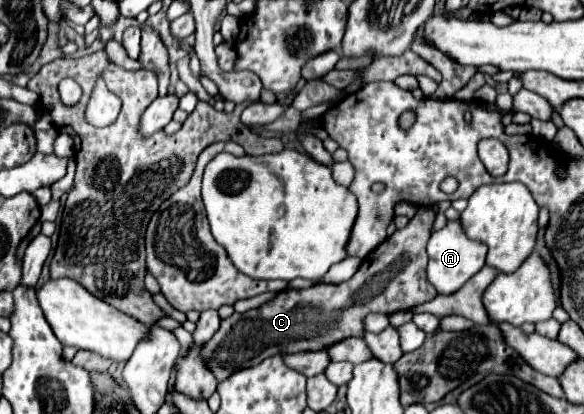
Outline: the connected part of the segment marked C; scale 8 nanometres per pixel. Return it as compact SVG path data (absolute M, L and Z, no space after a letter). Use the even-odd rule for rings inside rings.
M420 207L418 213L410 219L410 223L404 229L394 231L392 237L388 237L384 243L380 243L372 253L368 253L360 265L360 269L354 273L352 279L338 283L338 285L314 285L308 289L286 289L274 299L266 301L258 309L246 311L246 313L232 313L228 319L222 319L220 329L212 335L208 343L202 345L200 357L204 359L206 367L214 373L218 381L228 379L234 371L254 367L262 363L266 357L272 355L292 355L302 351L324 351L332 347L334 343L348 339L348 337L364 337L364 317L368 313L396 313L414 309L420 303L426 303L438 295L434 285L426 277L426 243L430 239L430 229L434 223L434 209L432 207Z

